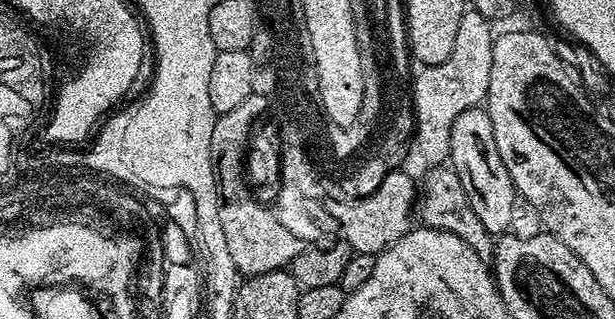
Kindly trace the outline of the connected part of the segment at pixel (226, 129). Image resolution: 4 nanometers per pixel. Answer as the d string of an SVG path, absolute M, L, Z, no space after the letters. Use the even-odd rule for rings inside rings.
M251 94L242 100L242 104L238 104L238 108L217 117L210 136L210 156L220 192L220 223L226 236L226 248L230 248L230 260L234 260L237 271L249 278L291 267L294 256L306 248L302 239L279 222L275 209L256 199L245 181L248 140L254 127L265 117L264 109L268 103L267 97Z

